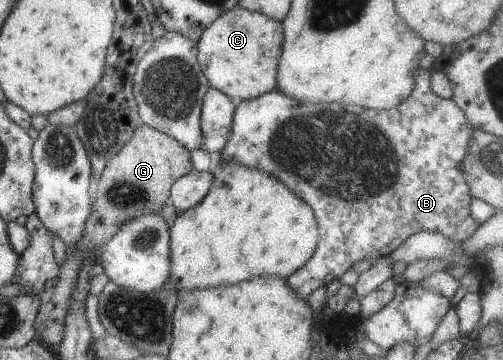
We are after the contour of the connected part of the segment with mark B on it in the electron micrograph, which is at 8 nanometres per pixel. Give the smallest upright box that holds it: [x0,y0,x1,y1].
[215,68,477,300]

